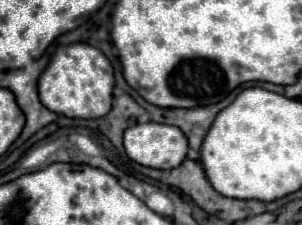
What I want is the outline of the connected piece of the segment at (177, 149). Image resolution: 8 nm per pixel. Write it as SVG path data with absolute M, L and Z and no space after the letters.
M145 122L129 126L123 134L127 156L149 168L177 168L189 150L185 134L177 126Z

